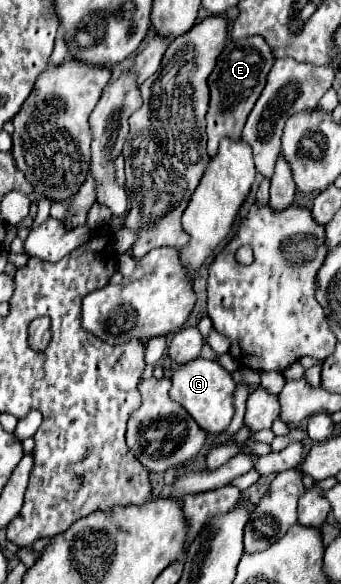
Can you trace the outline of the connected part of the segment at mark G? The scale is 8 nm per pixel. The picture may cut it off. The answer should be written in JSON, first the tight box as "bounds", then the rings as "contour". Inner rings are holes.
{"bounds":[171,357,237,435],"contour":[[[197,357],[181,365],[173,373],[171,397],[187,409],[187,413],[199,423],[201,429],[205,429],[211,435],[219,435],[225,431],[225,427],[231,423],[235,415],[235,405],[233,405],[235,389],[237,389],[237,383],[233,381],[231,373],[223,365],[219,365],[213,359]]]}

